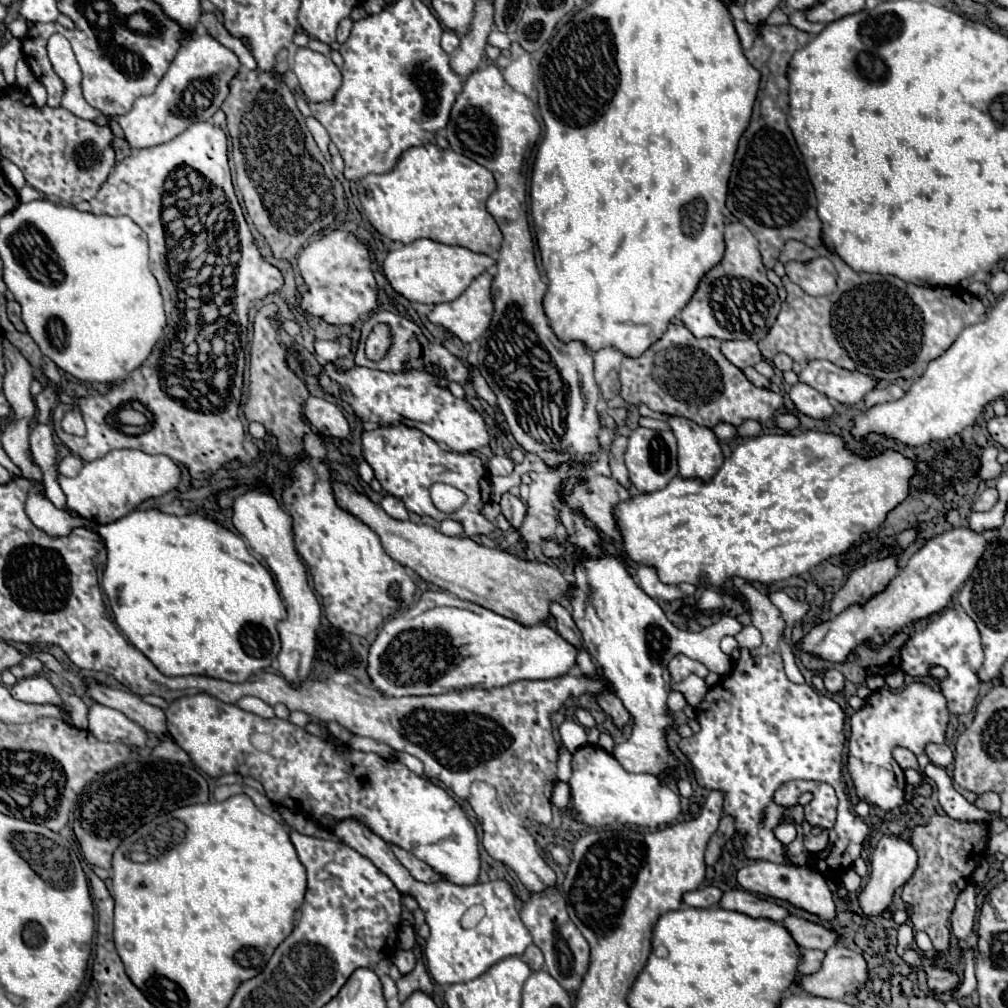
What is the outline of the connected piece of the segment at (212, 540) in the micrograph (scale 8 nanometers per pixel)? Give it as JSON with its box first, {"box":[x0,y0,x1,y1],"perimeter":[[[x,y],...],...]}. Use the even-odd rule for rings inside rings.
{"box":[99,510,285,684],"perimeter":[[[135,510],[135,512],[127,514],[125,518],[117,520],[117,522],[99,526],[99,534],[101,534],[101,538],[105,540],[105,546],[107,546],[107,566],[105,566],[105,572],[103,572],[103,588],[109,596],[115,622],[121,628],[121,632],[127,636],[127,640],[137,650],[141,650],[157,666],[157,670],[161,674],[167,674],[167,676],[197,674],[197,676],[209,676],[209,678],[219,678],[219,680],[225,680],[225,682],[241,684],[253,672],[269,668],[271,662],[277,658],[281,644],[279,644],[279,634],[277,634],[275,626],[277,626],[279,620],[283,620],[285,604],[283,604],[283,600],[277,592],[277,586],[275,586],[269,570],[259,560],[255,560],[255,556],[249,554],[245,542],[237,534],[233,534],[233,532],[221,528],[219,524],[215,524],[207,518],[201,518],[197,514],[169,516],[169,514],[163,514],[159,510]]]}

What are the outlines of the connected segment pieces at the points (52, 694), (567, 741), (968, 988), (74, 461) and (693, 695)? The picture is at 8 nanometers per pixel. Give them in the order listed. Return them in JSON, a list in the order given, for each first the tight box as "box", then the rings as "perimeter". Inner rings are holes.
[{"box":[11,676,63,704],"perimeter":[[[33,676],[33,678],[25,678],[25,680],[17,682],[17,684],[11,688],[11,694],[13,694],[17,700],[23,700],[23,702],[63,704],[61,696],[55,692],[55,688],[51,686],[51,682],[49,682],[47,678],[43,678],[43,676]]]},{"box":[559,720,587,754],"perimeter":[[[565,720],[559,726],[559,736],[561,736],[561,746],[565,750],[569,750],[571,754],[583,746],[587,746],[587,732],[585,728],[575,722],[575,720]]]},{"box":[953,948,977,996],"perimeter":[[[967,948],[965,952],[965,976],[959,984],[959,988],[953,992],[955,996],[969,996],[975,994],[977,980],[975,980],[975,948]]]},{"box":[57,454,83,476],"perimeter":[[[69,454],[69,456],[65,456],[65,458],[59,462],[57,468],[59,468],[59,472],[61,472],[63,476],[77,476],[79,470],[83,468],[83,460],[81,460],[79,456]]]},{"box":[671,674,707,708],"perimeter":[[[691,674],[691,676],[687,676],[683,682],[679,682],[679,684],[677,684],[677,682],[671,682],[671,690],[681,692],[681,694],[685,696],[687,704],[693,706],[693,708],[697,708],[699,702],[703,700],[705,692],[707,692],[707,684],[705,684],[703,678]]]}]

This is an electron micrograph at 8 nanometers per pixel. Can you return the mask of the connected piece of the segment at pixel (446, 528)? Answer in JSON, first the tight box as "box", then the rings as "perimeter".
{"box":[441,518,463,536],"perimeter":[[[447,518],[447,520],[441,522],[441,532],[443,532],[445,536],[461,536],[461,534],[463,534],[463,524]]]}

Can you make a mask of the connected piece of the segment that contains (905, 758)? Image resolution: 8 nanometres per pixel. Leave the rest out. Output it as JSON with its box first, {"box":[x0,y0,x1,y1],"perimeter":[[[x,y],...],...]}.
{"box":[893,748,919,770],"perimeter":[[[895,748],[893,750],[893,758],[897,760],[897,764],[907,770],[907,768],[913,768],[913,770],[919,770],[919,764],[917,764],[917,758],[913,752],[909,752],[907,748]]]}

